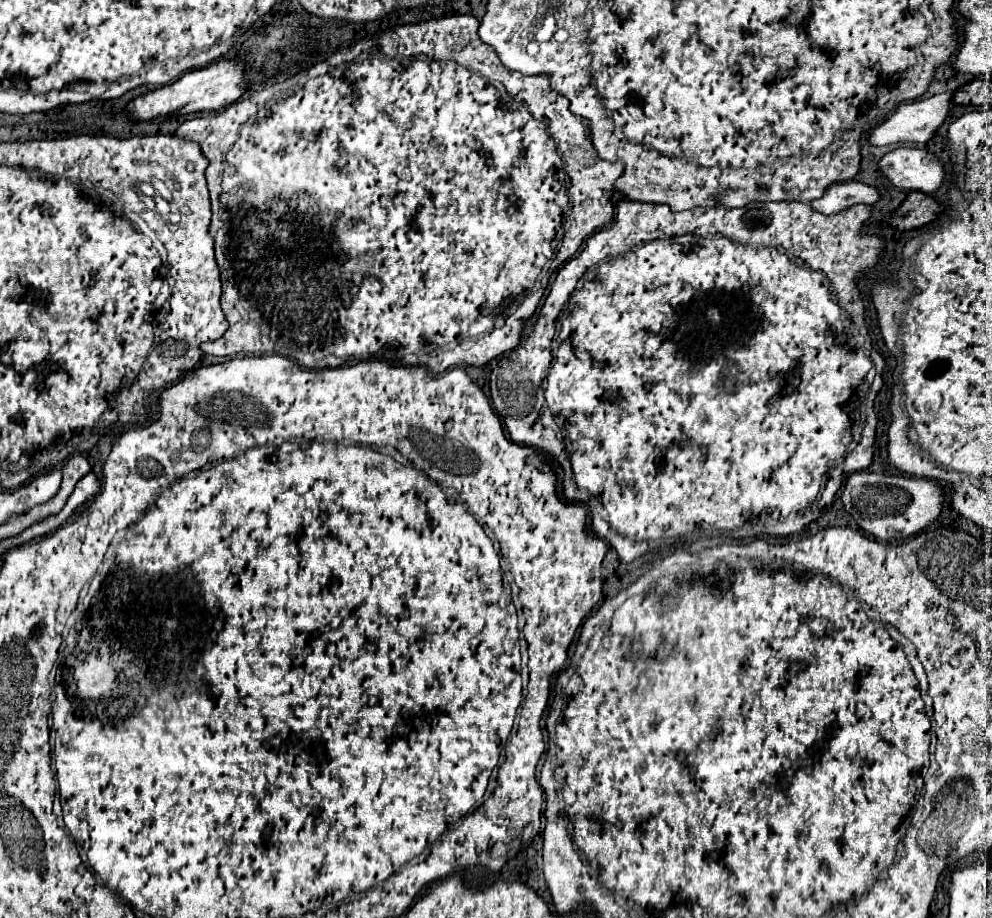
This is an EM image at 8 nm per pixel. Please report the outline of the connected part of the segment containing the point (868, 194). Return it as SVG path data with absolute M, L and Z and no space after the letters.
M848 181L844 185L832 185L824 197L812 201L812 207L824 215L834 215L854 205L874 205L880 199L880 191L862 181Z

